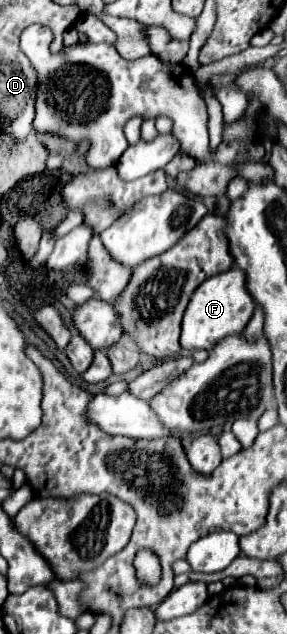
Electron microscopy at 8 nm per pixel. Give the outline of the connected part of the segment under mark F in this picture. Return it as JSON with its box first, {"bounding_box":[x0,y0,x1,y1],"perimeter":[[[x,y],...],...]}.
{"bounding_box":[181,268,255,350],"perimeter":[[[231,268],[227,272],[221,272],[209,280],[205,280],[191,296],[191,302],[183,316],[183,330],[181,330],[181,346],[185,350],[211,350],[219,338],[225,338],[229,334],[241,332],[249,318],[253,316],[255,302],[253,296],[247,290],[247,276],[241,268]]]}

